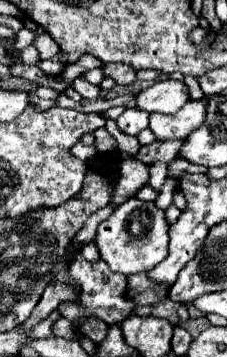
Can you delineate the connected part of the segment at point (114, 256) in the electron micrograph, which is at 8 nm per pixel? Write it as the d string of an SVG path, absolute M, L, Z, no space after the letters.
M131 197L123 205L119 205L111 213L111 217L97 227L95 245L101 253L101 259L105 259L105 263L115 273L123 273L123 275L147 273L167 257L167 243L169 243L167 231L169 225L165 221L165 213L157 209L155 203L143 203Z

